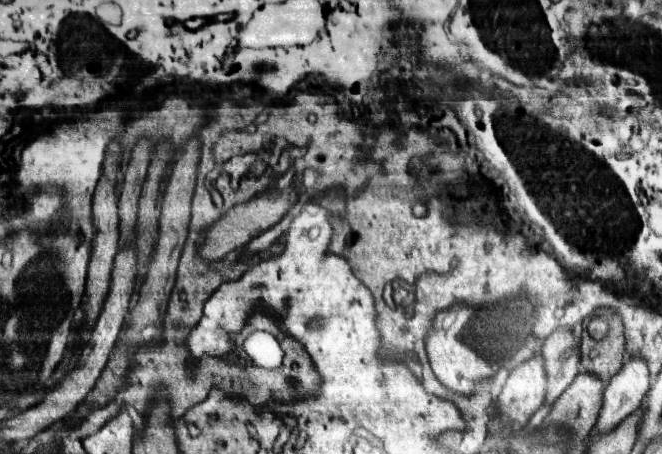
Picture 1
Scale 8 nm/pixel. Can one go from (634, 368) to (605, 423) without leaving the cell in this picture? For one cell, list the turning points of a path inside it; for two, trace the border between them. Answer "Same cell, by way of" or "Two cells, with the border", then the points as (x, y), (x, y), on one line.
Same cell, by way of (617, 394)

